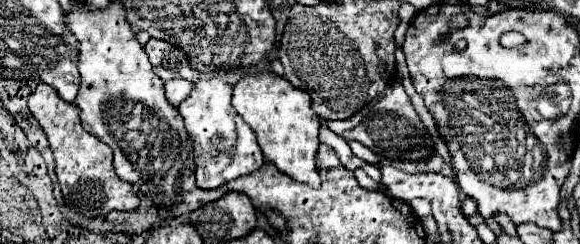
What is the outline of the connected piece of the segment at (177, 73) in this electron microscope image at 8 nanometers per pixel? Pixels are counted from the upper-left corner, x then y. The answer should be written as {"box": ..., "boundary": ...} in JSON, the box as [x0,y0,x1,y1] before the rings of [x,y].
{"box":[146,38,198,82],"boundary":[[[150,38],[146,44],[146,54],[150,58],[150,64],[154,72],[164,80],[174,80],[174,78],[184,78],[194,82],[198,78],[198,72],[190,66],[188,56],[172,46],[170,42],[164,40],[154,40]]]}

